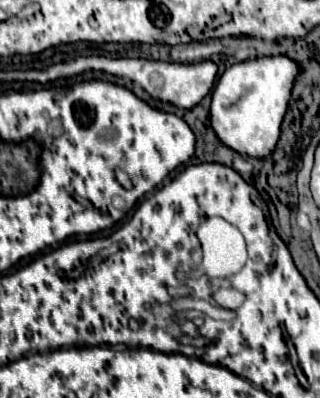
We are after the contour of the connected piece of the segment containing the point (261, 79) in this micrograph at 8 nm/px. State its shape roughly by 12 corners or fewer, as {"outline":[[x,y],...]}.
{"outline":[[301,64],[229,66],[211,100],[223,144],[253,158],[279,140]]}

